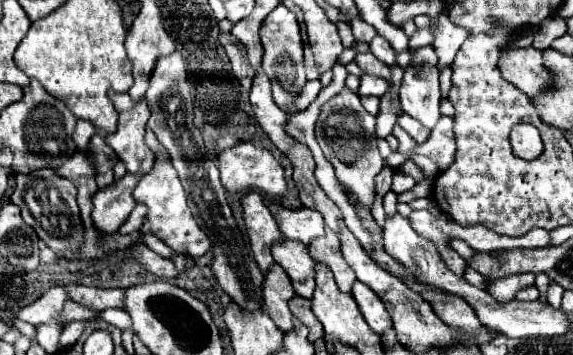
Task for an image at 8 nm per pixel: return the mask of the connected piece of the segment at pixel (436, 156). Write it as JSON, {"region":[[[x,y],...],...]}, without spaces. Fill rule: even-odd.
{"region":[[[442,117],[431,130],[430,137],[422,145],[416,145],[414,149],[416,155],[430,157],[440,171],[448,169],[448,165],[454,161],[456,155],[456,140],[452,125],[454,123],[450,117]]]}

